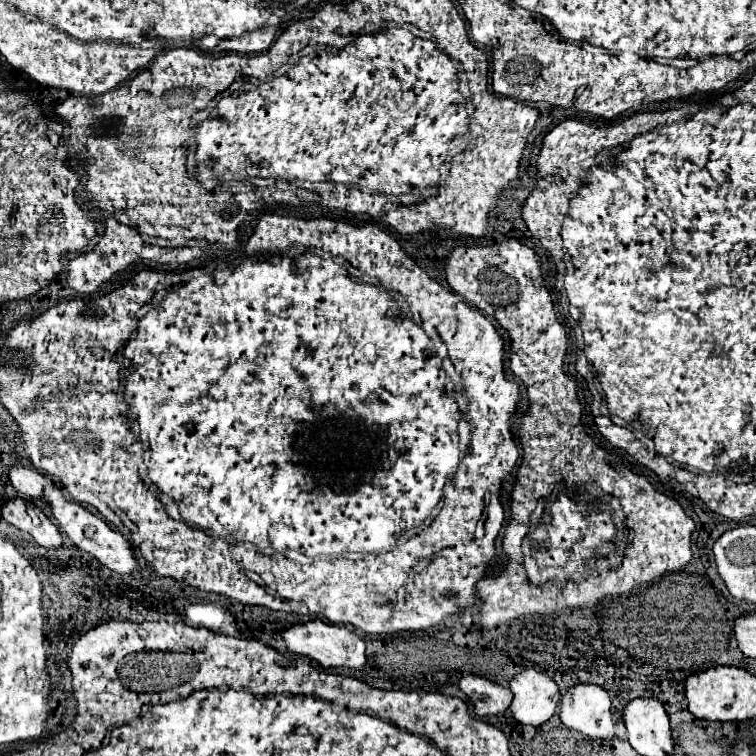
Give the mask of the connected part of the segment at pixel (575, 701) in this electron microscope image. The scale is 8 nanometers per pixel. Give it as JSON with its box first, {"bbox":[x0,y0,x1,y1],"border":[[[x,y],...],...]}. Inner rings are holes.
{"bbox":[559,685,615,741],"border":[[[597,685],[571,687],[563,695],[559,717],[567,729],[579,731],[589,739],[611,741],[615,737],[611,699]]]}

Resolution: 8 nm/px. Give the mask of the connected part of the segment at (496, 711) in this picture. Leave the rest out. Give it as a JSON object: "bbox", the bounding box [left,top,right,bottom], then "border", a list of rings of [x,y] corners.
{"bbox":[459,675,513,717],"border":[[[469,675],[459,681],[461,691],[469,697],[473,705],[473,713],[477,717],[487,717],[487,715],[501,715],[503,711],[509,709],[513,693],[507,687],[495,685],[485,677]]]}

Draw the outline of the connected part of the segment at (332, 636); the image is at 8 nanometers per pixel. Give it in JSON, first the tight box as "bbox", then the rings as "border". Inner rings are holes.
{"bbox":[283,619,367,671],"border":[[[321,619],[303,623],[303,625],[293,625],[287,627],[283,631],[283,639],[285,645],[291,653],[295,655],[303,655],[309,659],[319,661],[325,669],[333,669],[333,667],[343,667],[343,669],[355,669],[355,671],[363,671],[367,667],[367,655],[365,655],[365,641],[349,631],[347,627],[337,627],[331,623],[325,623]]]}

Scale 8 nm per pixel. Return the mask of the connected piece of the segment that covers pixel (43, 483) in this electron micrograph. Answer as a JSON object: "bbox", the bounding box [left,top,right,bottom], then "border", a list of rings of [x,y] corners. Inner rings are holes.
{"bbox":[9,467,53,499],"border":[[[11,467],[9,479],[11,479],[13,487],[29,499],[43,499],[45,487],[53,485],[53,481],[49,477],[41,475],[35,469],[27,469],[27,467]]]}

